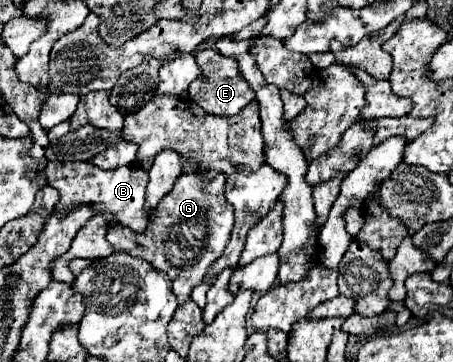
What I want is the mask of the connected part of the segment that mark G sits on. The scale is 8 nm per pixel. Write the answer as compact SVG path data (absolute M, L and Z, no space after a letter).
M199 172L181 174L173 192L161 200L149 218L145 232L133 232L121 224L111 224L107 240L113 252L129 252L135 258L147 260L155 270L161 270L173 282L173 292L183 304L191 290L201 284L209 266L223 252L233 228L233 206L225 200L225 180L221 172L213 180L205 180Z

